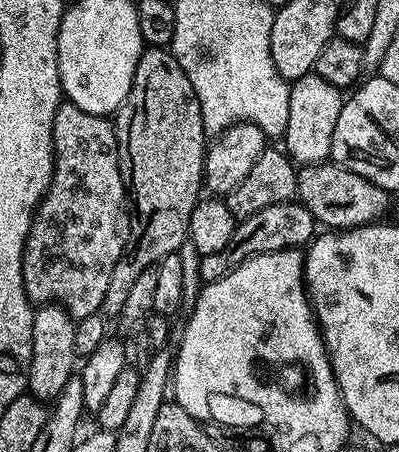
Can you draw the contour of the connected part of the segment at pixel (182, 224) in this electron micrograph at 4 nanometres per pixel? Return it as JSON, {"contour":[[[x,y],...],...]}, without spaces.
{"contour":[[[163,47],[144,48],[131,94],[113,124],[129,194],[131,239],[123,258],[113,267],[109,291],[105,291],[102,312],[108,318],[122,314],[125,299],[141,271],[158,266],[170,253],[178,253],[188,240],[189,215],[201,200],[203,158],[209,145],[193,83],[189,83],[181,63]]]}

